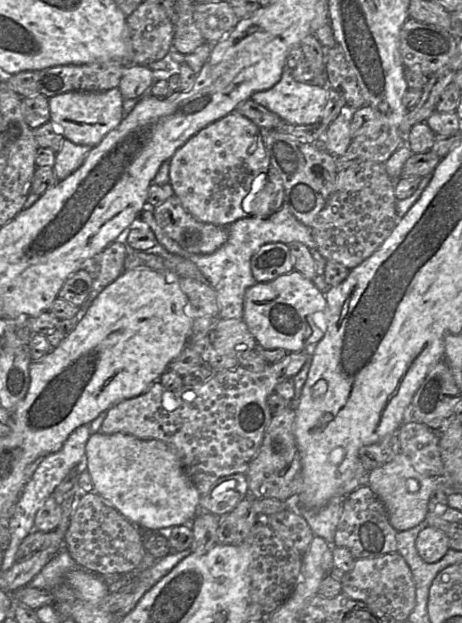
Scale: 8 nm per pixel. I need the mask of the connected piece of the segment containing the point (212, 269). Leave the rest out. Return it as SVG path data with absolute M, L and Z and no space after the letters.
M286 195L284 203L270 207L269 211L270 214L266 217L245 217L230 224L228 226L229 236L227 241L215 252L205 255L189 253L169 238L157 224L153 210L150 208L146 207L142 210L138 217L138 223L148 225L155 234L158 244L169 253L179 255L193 262L198 267L215 290L219 306L219 317L221 319L243 319L245 292L257 283L251 272L251 257L262 245L275 242L287 245L297 241L307 246L310 250L317 249L317 243L312 236L310 227L299 222L291 213L286 201Z

